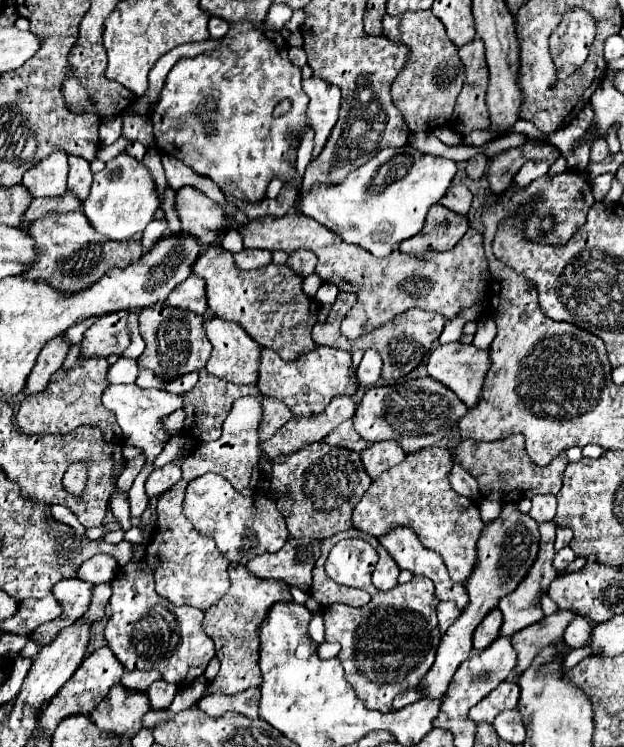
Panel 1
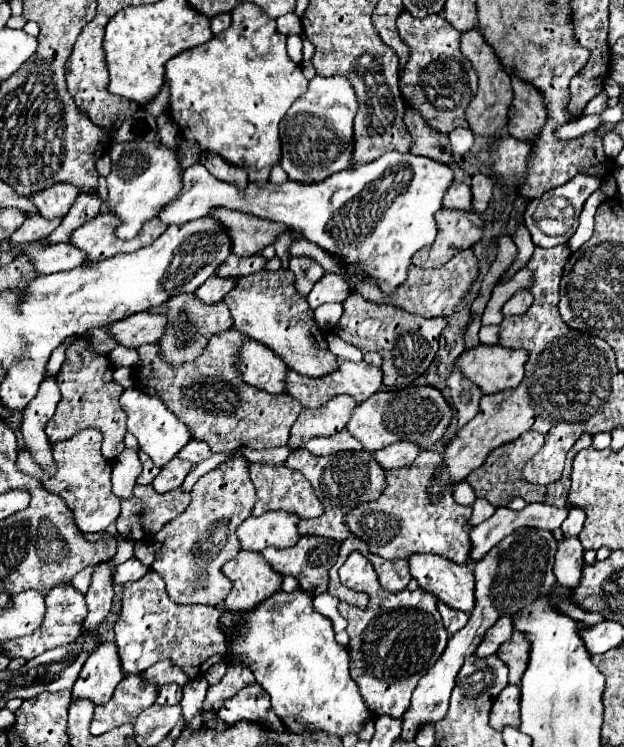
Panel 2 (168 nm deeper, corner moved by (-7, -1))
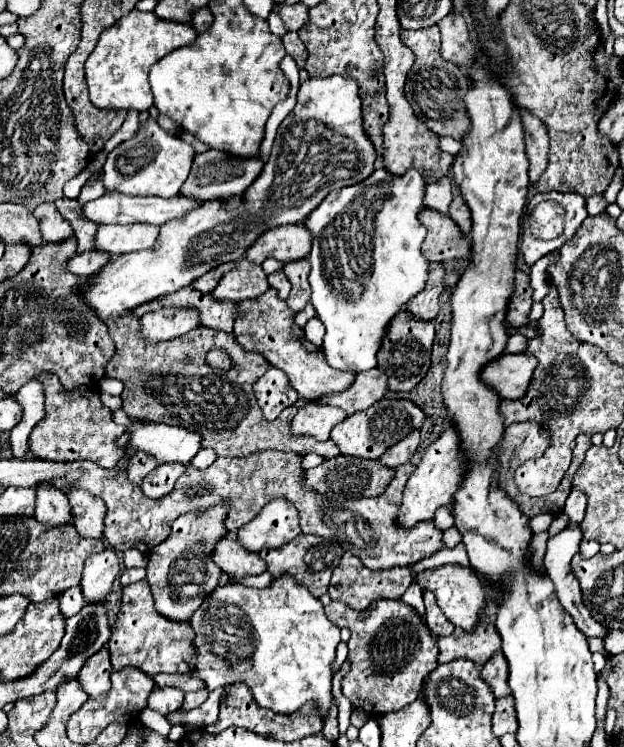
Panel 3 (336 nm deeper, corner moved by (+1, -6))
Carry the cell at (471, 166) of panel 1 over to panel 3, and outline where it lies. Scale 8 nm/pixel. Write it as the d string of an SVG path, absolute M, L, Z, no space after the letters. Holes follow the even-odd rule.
M458 193L450 205L450 217L458 223L462 233L470 233L472 231L472 215L470 215L470 207L466 205L464 197Z

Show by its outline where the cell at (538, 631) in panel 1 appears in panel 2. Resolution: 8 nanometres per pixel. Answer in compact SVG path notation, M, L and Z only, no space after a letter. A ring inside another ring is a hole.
M514 632L510 640L506 640L500 650L498 650L498 658L502 658L502 662L508 666L510 674L508 674L508 682L510 684L518 684L526 666L528 666L528 640L524 638L524 634Z

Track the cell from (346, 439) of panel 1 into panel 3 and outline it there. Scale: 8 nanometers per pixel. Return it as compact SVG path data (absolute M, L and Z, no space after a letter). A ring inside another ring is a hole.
M126 315L122 323L110 323L108 331L116 343L116 353L110 359L106 373L124 383L122 409L128 417L178 425L194 431L202 437L202 445L214 449L218 457L244 457L266 449L304 455L314 452L324 459L340 455L340 449L332 439L317 441L314 437L290 435L290 423L298 411L294 405L284 409L274 421L264 419L252 383L266 371L268 363L262 355L250 351L240 351L236 355L236 345L240 343L234 333L196 327L166 343L146 343L138 335L138 317L134 315ZM212 345L220 345L220 349L228 353L234 363L232 369L212 369L206 363L206 353L212 351ZM234 419L240 419L236 427Z

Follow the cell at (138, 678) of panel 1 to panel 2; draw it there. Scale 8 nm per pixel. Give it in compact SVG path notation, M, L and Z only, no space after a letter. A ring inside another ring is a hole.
M166 660L144 670L142 676L156 686L164 686L164 684L172 684L172 682L176 682L178 686L184 686L190 682L190 678L186 678L186 674L182 670L178 670L172 662L166 662Z

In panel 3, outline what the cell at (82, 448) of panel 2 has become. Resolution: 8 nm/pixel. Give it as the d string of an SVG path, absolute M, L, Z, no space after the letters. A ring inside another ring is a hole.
M72 487L68 491L70 501L70 513L72 513L72 525L82 537L102 539L104 535L104 517L106 517L106 505L102 499L90 495L84 489Z

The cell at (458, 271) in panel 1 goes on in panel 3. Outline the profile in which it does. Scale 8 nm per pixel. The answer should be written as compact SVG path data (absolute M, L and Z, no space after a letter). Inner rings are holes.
M434 265L430 269L424 291L414 295L406 303L406 311L410 315L414 315L416 319L424 319L424 321L432 321L438 315L438 297L444 291L444 275L446 275L444 265Z

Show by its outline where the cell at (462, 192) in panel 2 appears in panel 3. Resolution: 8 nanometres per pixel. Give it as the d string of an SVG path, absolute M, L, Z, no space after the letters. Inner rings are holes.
M442 177L440 181L430 183L426 187L424 199L426 199L426 207L428 209L434 209L434 211L438 211L442 215L448 215L448 207L450 207L450 203L454 199L454 195L452 195L452 181L448 177Z

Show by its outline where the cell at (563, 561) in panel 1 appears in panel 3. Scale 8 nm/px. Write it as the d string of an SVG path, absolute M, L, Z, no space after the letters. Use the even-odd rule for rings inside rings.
M566 527L564 531L560 531L558 535L550 537L548 541L548 549L546 549L546 557L544 557L544 567L546 567L546 575L552 579L554 583L554 591L562 603L562 607L572 615L576 627L586 635L586 637L604 637L606 635L606 627L602 627L598 621L592 619L592 615L588 613L588 609L582 603L582 595L580 595L580 583L576 581L576 577L572 575L570 569L570 561L572 557L578 553L580 547L580 531L578 527Z

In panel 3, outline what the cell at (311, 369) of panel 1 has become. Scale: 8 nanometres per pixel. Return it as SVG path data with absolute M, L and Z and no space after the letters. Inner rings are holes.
M370 369L370 371L362 371L356 375L354 383L340 391L340 393L328 393L322 395L322 399L318 399L318 405L334 405L344 409L348 415L368 409L370 405L374 405L376 401L382 399L382 395L386 393L386 375L380 369Z

